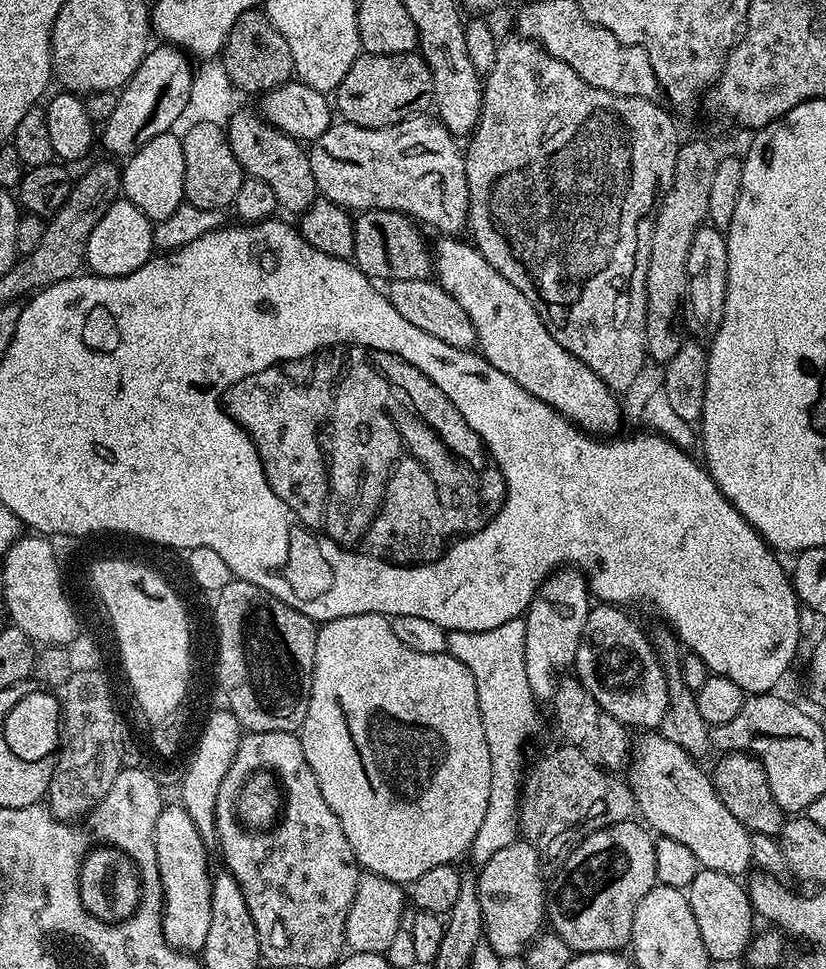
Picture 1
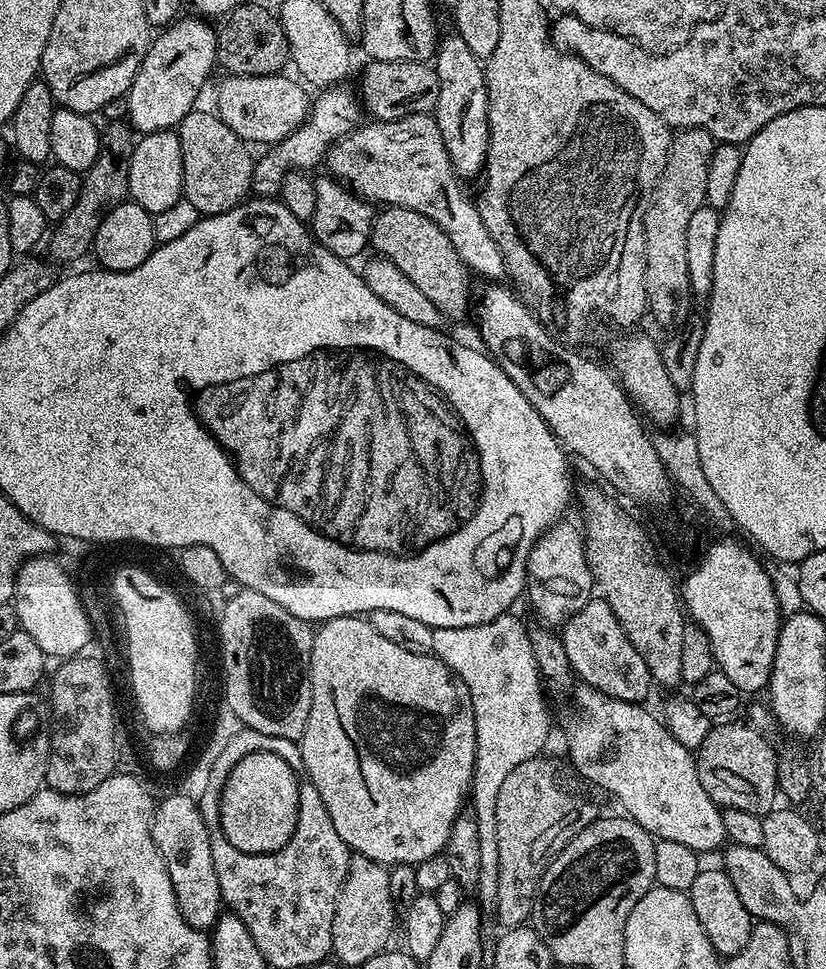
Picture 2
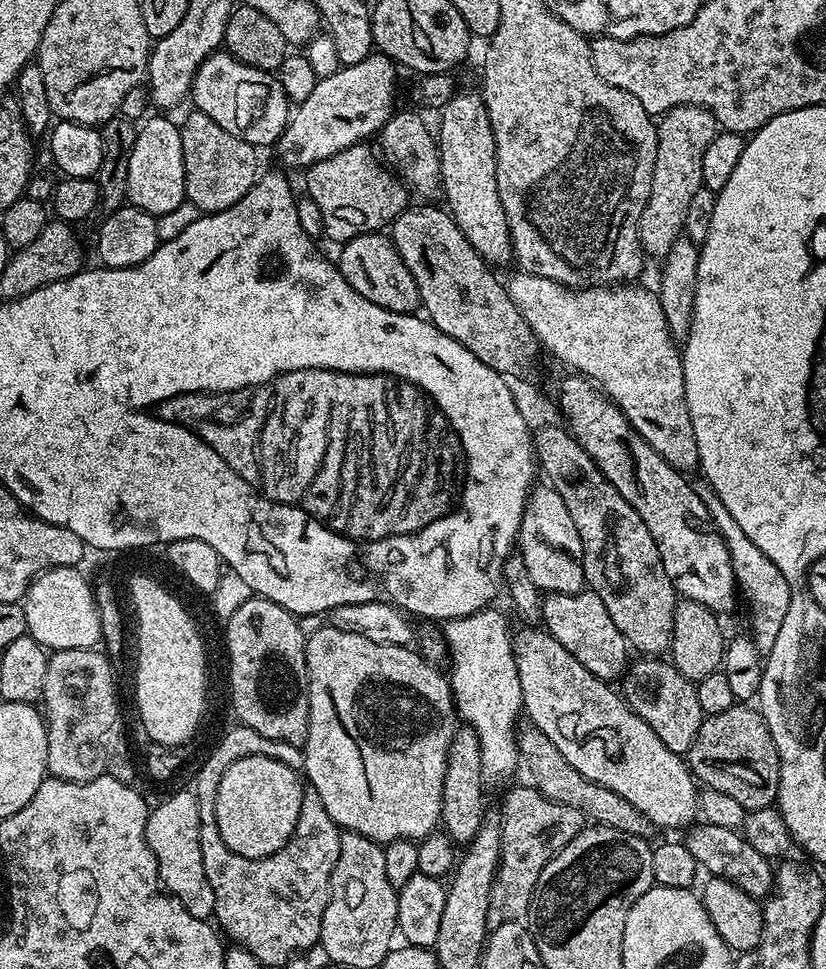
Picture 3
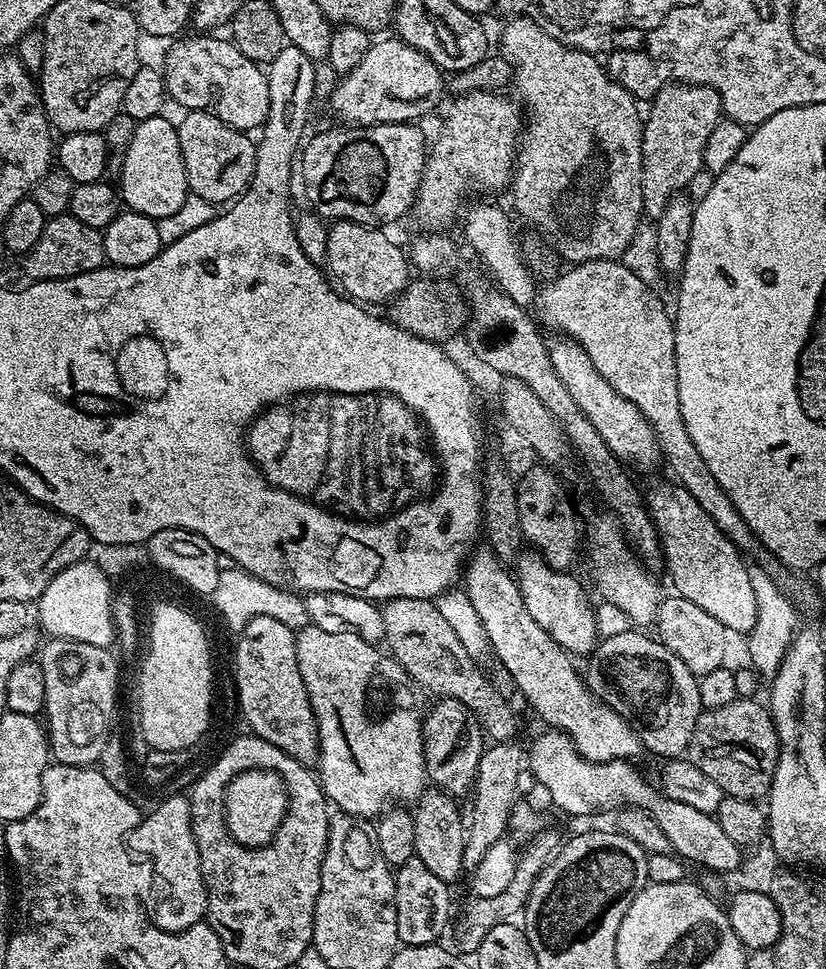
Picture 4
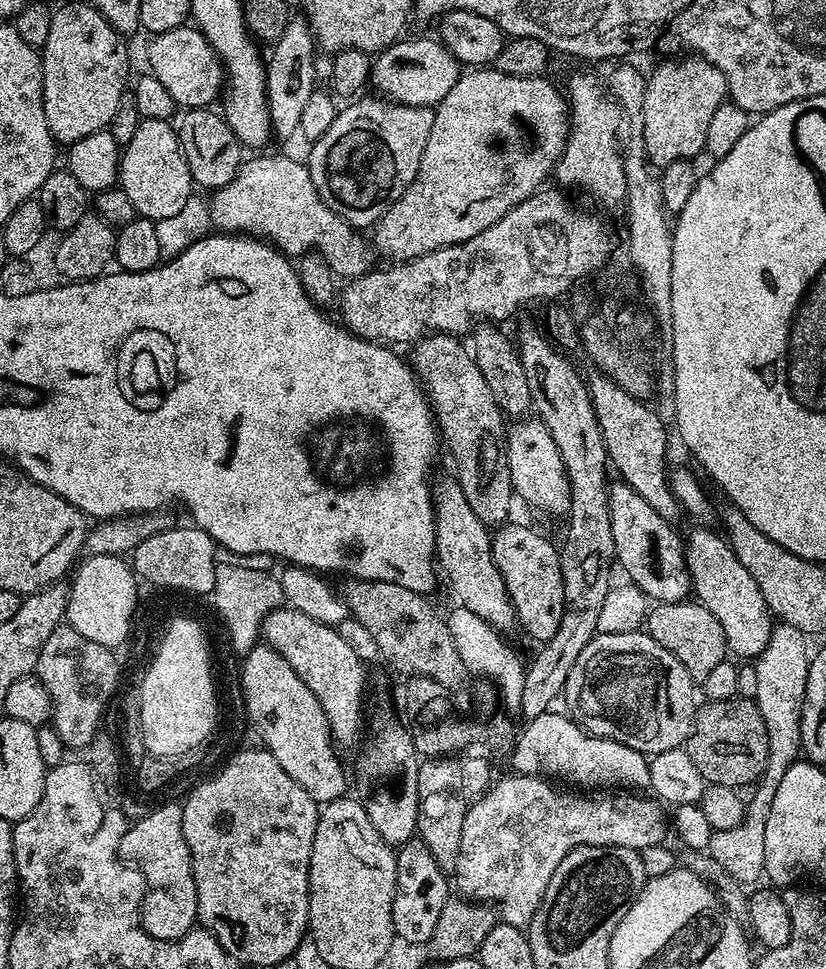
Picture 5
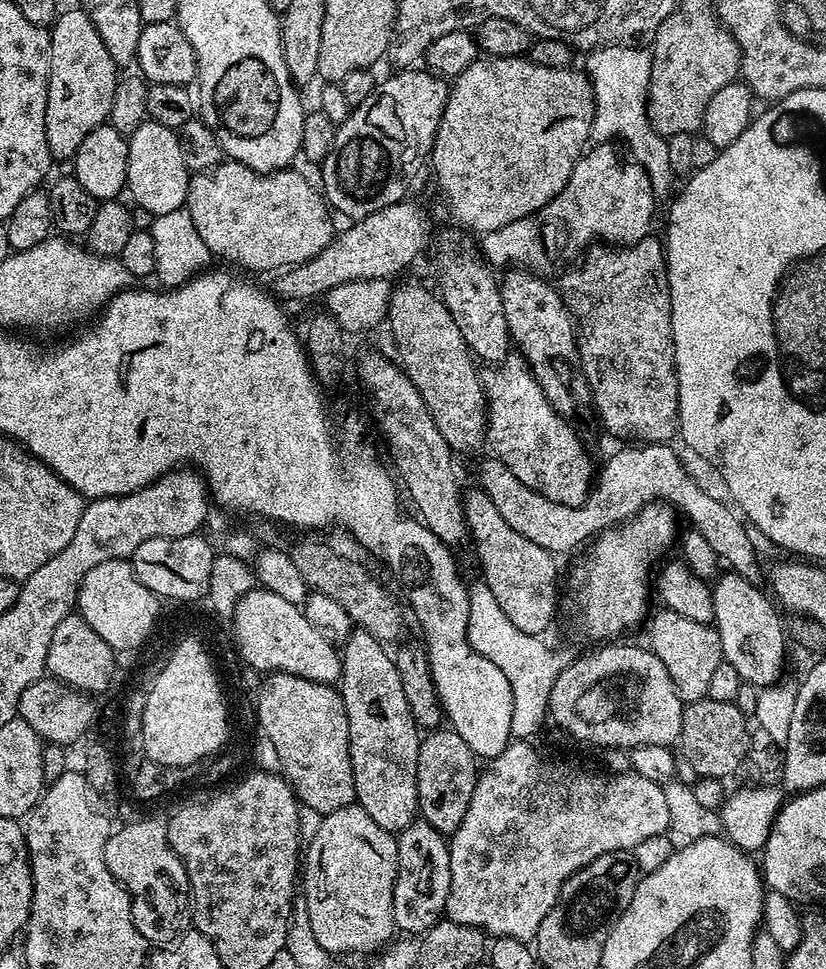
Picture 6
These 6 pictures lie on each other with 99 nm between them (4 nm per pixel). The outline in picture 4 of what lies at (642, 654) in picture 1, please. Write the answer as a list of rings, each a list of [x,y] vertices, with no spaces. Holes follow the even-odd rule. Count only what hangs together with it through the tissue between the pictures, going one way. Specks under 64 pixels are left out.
[[[521,551],[514,561],[514,575],[518,590],[522,590],[522,602],[526,602],[526,611],[534,617],[534,622],[558,642],[573,657],[587,657],[598,643],[596,636],[596,612],[588,601],[579,582],[568,570],[551,568],[539,552]]]

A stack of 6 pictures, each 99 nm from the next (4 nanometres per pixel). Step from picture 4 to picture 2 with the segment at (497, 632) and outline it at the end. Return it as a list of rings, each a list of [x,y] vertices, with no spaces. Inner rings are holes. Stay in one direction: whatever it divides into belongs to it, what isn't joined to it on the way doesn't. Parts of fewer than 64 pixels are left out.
[[[581,683],[575,689],[576,708],[580,713],[576,716],[576,724],[568,728],[568,756],[577,770],[592,784],[597,784],[604,792],[609,792],[623,811],[652,833],[656,840],[682,842],[682,846],[690,846],[698,854],[723,849],[726,844],[726,826],[724,813],[719,804],[715,804],[702,790],[702,782],[698,782],[698,770],[693,753],[668,729],[665,721],[644,709],[643,703],[631,704],[618,698],[610,698],[597,688]]]

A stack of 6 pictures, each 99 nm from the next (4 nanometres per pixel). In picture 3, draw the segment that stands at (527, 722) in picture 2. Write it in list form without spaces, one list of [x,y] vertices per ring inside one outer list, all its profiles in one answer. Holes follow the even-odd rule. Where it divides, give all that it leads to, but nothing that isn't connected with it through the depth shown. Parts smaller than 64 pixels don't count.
[[[487,608],[472,615],[464,615],[462,618],[450,619],[442,626],[448,660],[452,662],[452,672],[449,671],[448,677],[454,707],[457,715],[475,730],[481,753],[482,776],[488,784],[508,775],[511,771],[512,774],[519,765],[516,720],[521,717],[523,711],[521,682],[518,679],[517,662],[512,654],[512,632],[508,630],[503,614],[494,609]]]

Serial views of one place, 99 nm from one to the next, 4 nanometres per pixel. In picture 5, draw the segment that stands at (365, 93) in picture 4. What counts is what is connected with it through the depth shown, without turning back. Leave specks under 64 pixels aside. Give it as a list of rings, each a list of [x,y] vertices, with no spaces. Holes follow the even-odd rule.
[[[401,38],[375,57],[370,84],[381,97],[394,100],[397,104],[427,108],[446,98],[446,94],[450,94],[450,86],[458,82],[461,74],[460,61],[452,57],[450,50],[439,39]]]

